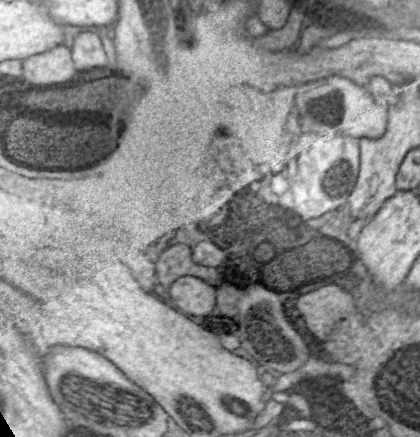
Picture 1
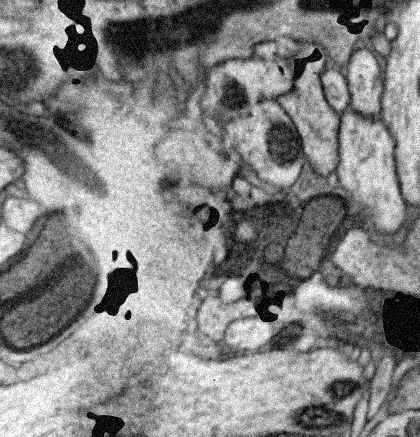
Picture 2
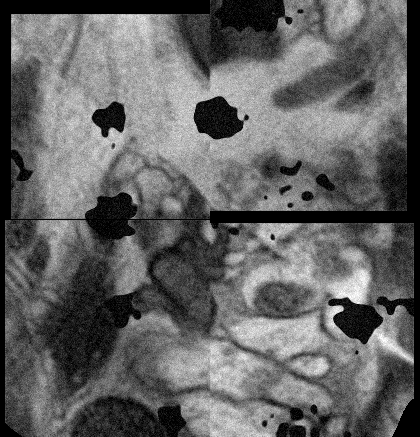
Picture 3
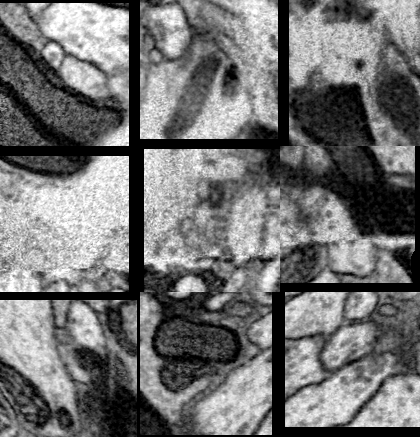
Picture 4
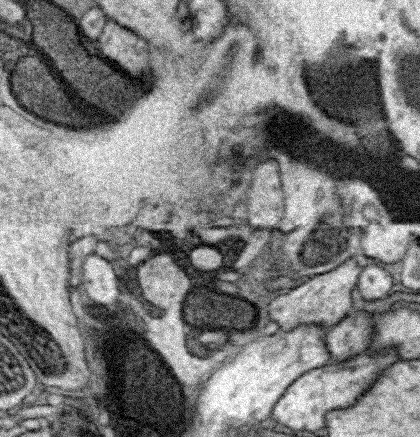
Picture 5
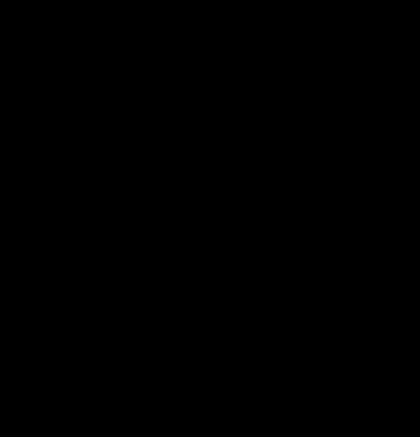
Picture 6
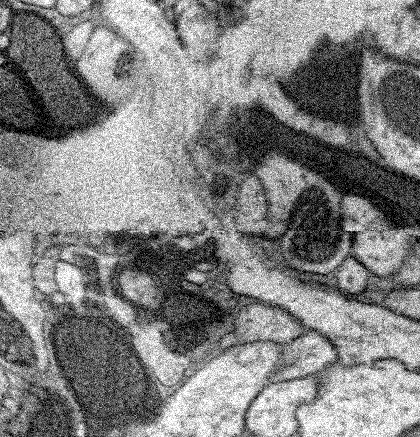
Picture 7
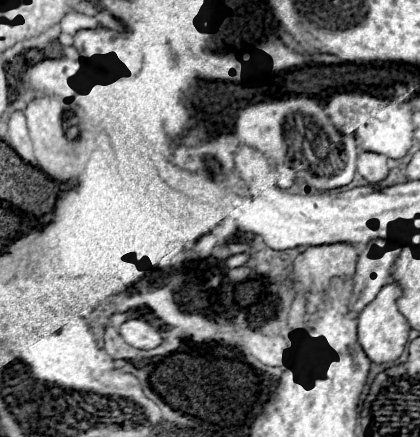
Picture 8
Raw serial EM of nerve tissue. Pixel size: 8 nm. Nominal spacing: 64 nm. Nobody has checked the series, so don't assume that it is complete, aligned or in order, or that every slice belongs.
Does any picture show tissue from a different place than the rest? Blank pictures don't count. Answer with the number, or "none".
none

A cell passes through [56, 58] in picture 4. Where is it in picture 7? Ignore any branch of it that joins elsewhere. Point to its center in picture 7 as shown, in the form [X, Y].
[75, 43]

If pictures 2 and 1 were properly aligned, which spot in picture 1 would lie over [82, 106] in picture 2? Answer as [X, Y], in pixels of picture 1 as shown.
[209, 16]

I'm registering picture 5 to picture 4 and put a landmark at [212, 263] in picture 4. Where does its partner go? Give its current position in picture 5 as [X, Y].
[228, 231]

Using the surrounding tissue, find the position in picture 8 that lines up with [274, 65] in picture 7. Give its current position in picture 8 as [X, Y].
[191, 39]

